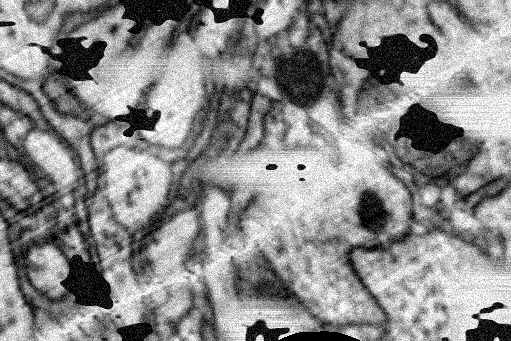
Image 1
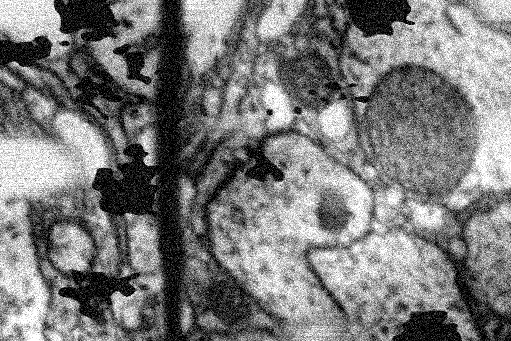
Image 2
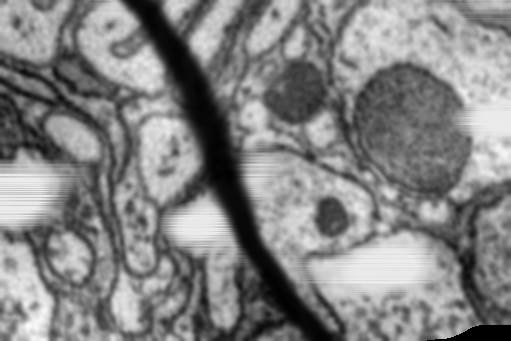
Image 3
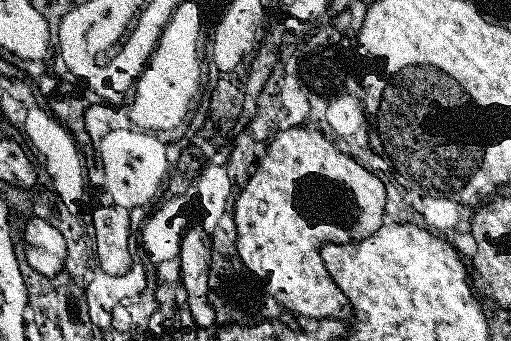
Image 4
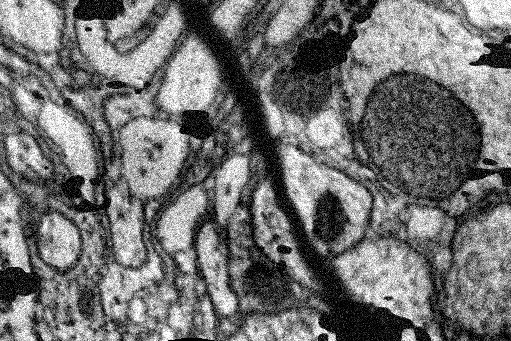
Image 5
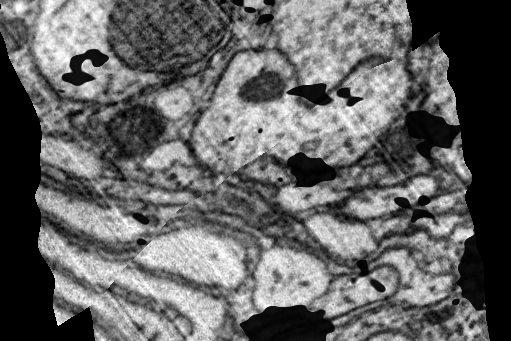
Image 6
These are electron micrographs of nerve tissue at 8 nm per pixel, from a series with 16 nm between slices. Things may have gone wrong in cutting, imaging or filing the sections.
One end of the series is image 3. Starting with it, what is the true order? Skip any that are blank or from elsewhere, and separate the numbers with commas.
3, 1, 2, 6, 5, 4

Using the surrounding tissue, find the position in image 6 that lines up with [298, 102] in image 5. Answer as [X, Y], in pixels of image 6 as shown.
[149, 132]

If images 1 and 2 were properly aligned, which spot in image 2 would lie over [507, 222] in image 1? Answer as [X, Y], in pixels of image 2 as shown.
[498, 239]

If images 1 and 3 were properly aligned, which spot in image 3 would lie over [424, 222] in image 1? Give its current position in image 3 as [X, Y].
[388, 220]

